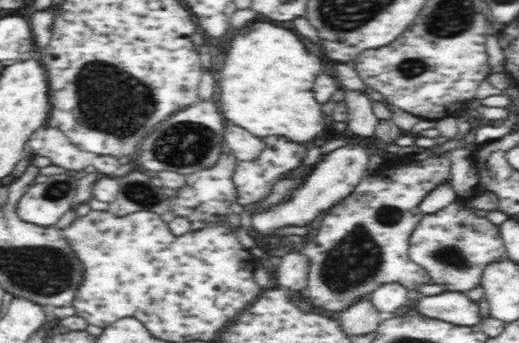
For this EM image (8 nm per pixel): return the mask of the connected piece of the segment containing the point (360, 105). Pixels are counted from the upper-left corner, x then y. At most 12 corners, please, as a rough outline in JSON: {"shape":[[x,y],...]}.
{"shape":[[345,90],[349,131],[372,137],[379,119],[371,99]]}

